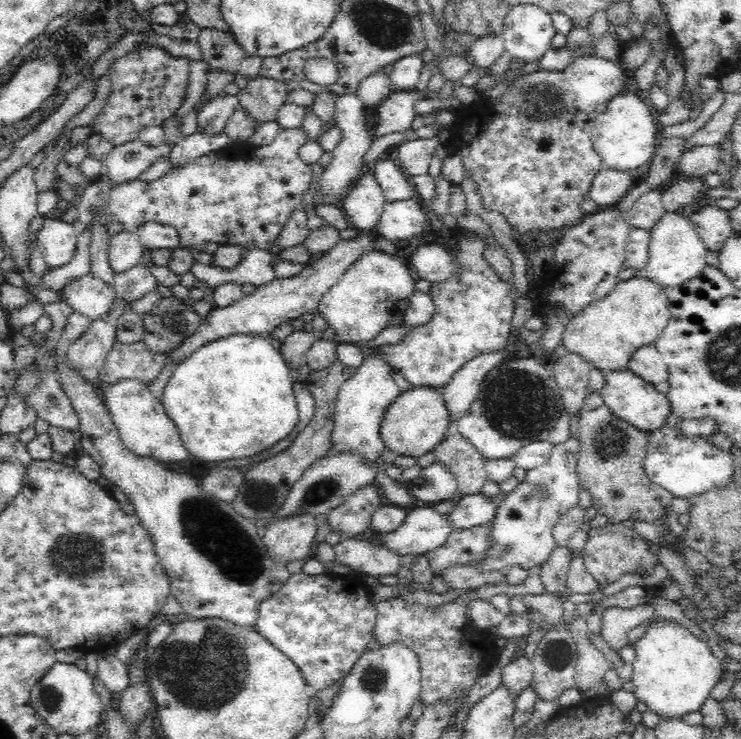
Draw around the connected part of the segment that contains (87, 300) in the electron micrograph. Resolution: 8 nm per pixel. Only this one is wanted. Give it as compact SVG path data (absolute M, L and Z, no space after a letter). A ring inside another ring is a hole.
M92 274L82 276L80 280L64 288L61 295L74 310L93 321L108 318L118 302L113 286Z

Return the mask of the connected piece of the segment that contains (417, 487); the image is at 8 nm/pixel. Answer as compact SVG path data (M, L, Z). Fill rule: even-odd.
M435 461L428 468L422 468L416 478L408 483L410 497L421 507L435 507L458 495L456 480L448 466Z

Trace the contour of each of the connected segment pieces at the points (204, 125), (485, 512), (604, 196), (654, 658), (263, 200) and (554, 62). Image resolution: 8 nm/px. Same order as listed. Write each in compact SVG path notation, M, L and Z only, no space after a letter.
M218 94L206 103L197 114L198 133L206 136L228 136L226 124L238 104L235 95Z
M484 492L464 495L458 506L450 513L457 529L488 525L498 507L498 500L486 496Z
M600 168L592 179L588 196L596 202L599 208L612 206L633 188L636 182L637 180L631 177L628 171L620 172Z
M677 622L655 625L646 630L646 634L636 640L635 650L631 676L636 686L635 696L660 718L680 719L702 710L718 680L724 678L724 666L714 656L710 646Z
M298 128L297 130L281 129L276 138L269 144L262 144L257 147L252 143L246 143L245 145L228 145L224 148L218 148L217 151L212 151L210 154L200 156L192 163L188 164L188 166L184 166L182 170L172 172L172 174L165 174L162 178L158 178L157 180L147 182L134 179L132 181L120 183L119 185L114 184L112 194L110 194L110 208L108 208L110 217L112 217L112 222L122 222L125 226L125 230L131 233L136 232L137 228L145 222L160 222L172 225L176 227L178 233L180 233L181 246L186 248L192 246L192 248L196 248L196 250L202 250L204 242L212 241L220 245L238 245L242 250L252 250L255 248L268 250L268 252L272 253L275 257L280 251L278 251L278 249L272 251L270 246L274 244L274 240L276 240L276 237L282 232L282 228L290 222L290 216L298 210L298 206L300 206L302 200L304 200L304 194L310 190L312 180L314 180L314 168L312 168L314 164L308 164L308 162L304 162L304 160L300 158L300 148L307 142L302 128Z
M596 43L590 45L566 45L556 47L552 45L538 62L538 69L545 72L563 72L567 70L576 60L582 57L596 56Z

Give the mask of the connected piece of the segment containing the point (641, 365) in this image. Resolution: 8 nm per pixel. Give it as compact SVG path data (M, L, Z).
M655 342L639 346L630 358L627 368L654 384L664 382L670 376L668 363L664 361L664 357L662 357Z

